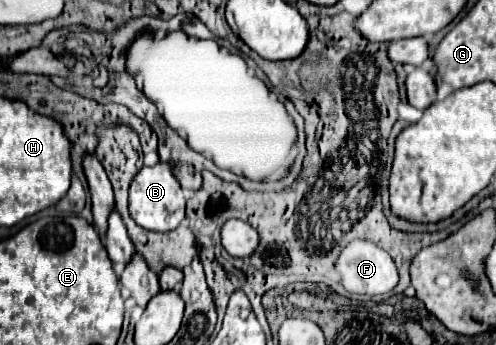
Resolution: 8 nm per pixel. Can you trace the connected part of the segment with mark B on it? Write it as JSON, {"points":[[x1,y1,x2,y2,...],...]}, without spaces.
{"points":[[158,162,152,168,144,166,136,174,136,178,130,186,130,216,138,226,142,226,146,230,154,230,154,232,176,230,178,224,184,220,184,210,186,210,186,200,182,196,180,184,174,178,168,164]]}

